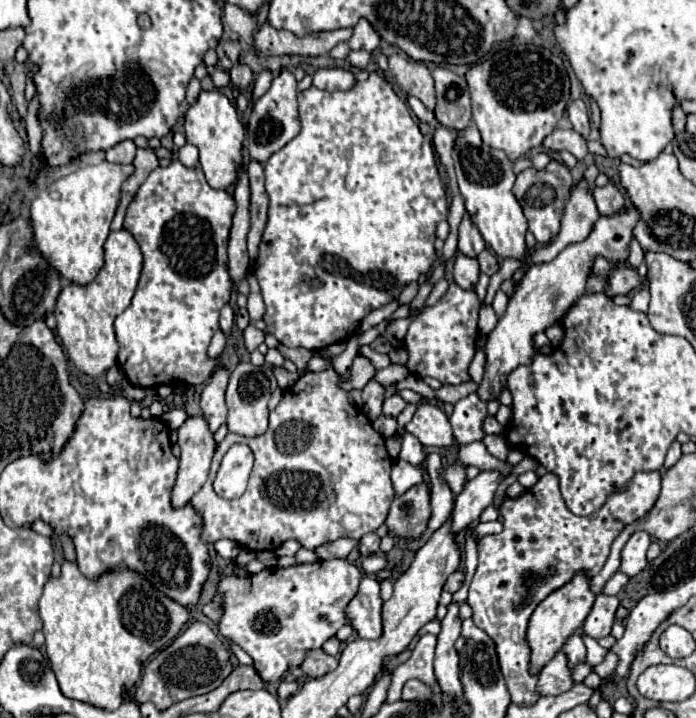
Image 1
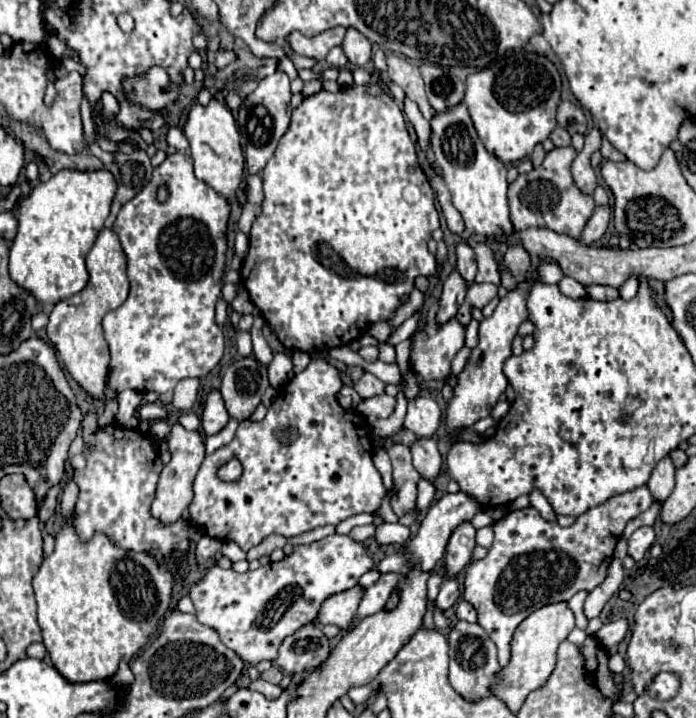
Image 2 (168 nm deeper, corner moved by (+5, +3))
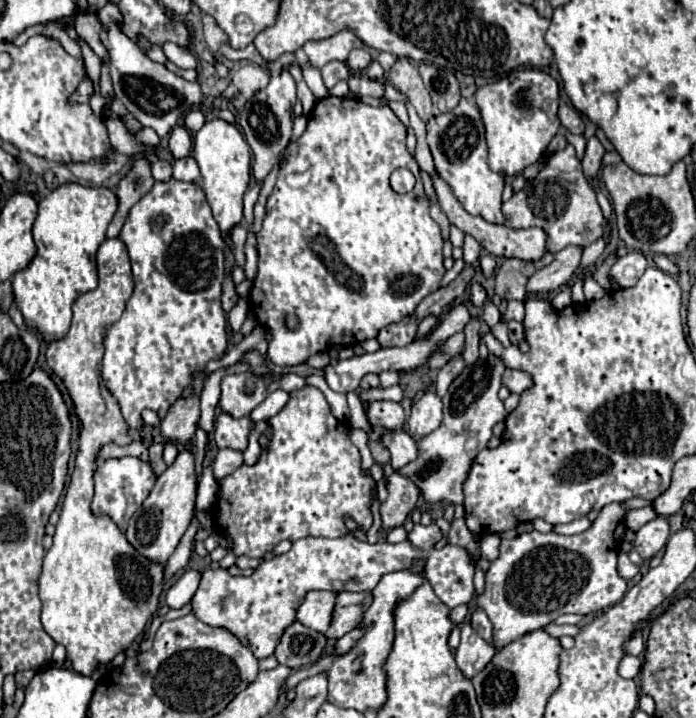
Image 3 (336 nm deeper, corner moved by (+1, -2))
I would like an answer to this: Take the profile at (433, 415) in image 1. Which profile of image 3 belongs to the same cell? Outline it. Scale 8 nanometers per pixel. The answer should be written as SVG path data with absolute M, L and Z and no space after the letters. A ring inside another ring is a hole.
M423 392L415 398L415 404L411 408L411 416L407 420L407 432L413 438L423 438L439 428L443 418L441 412L441 398L435 392Z

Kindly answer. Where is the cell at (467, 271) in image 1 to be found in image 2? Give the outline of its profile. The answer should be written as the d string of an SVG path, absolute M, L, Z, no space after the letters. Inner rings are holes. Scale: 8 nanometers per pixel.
M453 271L447 281L443 283L443 293L439 299L439 311L435 315L435 323L441 327L451 317L455 317L457 309L463 305L467 295L467 285L463 285L463 277L459 277L457 271Z

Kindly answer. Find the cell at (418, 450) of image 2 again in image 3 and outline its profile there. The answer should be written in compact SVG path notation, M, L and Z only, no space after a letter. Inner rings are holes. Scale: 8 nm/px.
M395 432L381 438L383 446L391 452L391 466L393 470L403 468L407 462L413 462L419 456L417 440L411 438L407 432Z

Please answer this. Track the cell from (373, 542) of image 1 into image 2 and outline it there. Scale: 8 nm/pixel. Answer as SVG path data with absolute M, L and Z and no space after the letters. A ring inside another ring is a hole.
M383 523L377 527L377 533L375 533L375 539L381 543L381 545L389 545L389 543L397 543L397 545L405 545L407 539L409 539L411 531L409 527L401 525L401 523Z

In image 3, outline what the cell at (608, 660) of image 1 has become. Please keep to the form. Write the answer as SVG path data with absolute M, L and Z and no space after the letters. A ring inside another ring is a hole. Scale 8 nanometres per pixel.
M625 656L625 658L621 660L619 674L621 674L621 676L637 676L637 674L639 674L639 668L641 668L639 658L635 658L635 656Z

